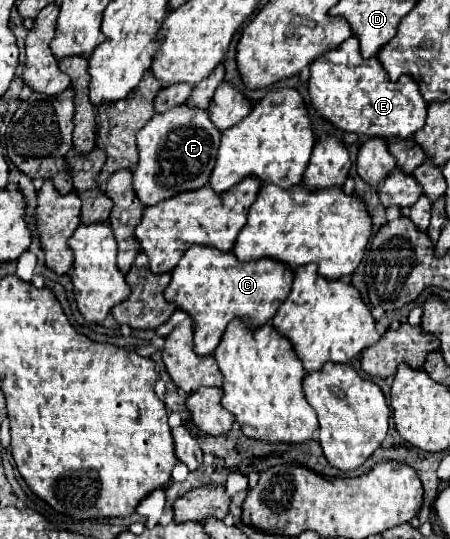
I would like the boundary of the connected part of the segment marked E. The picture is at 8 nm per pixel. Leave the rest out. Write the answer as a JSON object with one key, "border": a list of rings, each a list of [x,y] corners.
{"border":[[[348,38],[338,50],[330,50],[318,62],[310,64],[308,80],[310,104],[342,132],[364,134],[368,138],[400,138],[414,136],[426,120],[426,102],[418,94],[418,84],[406,76],[398,82],[390,82],[386,70],[382,70],[378,58],[360,58],[358,40]]]}

